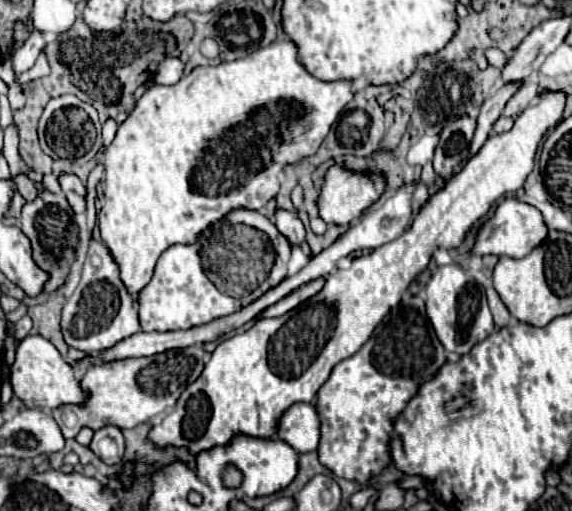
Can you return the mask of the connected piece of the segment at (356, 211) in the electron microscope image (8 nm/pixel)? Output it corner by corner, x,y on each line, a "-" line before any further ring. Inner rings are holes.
333,164
323,178
323,190
319,190
317,198
319,218
327,224
337,226
353,224
383,196
385,186
387,178
383,178
383,174
351,174
351,170
343,170
343,166

